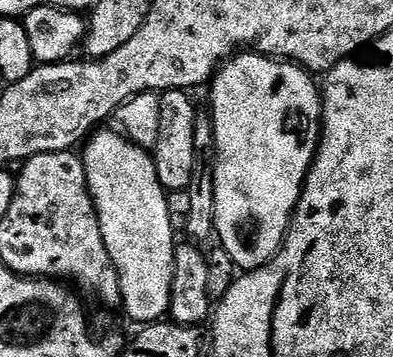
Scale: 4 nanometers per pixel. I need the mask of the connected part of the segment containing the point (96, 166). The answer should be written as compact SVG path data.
M97 130L92 133L84 141L83 149L80 153L82 162L85 164L86 184L89 187L93 204L97 210L99 218L99 226L102 228L103 242L107 246L107 254L109 261L112 262L113 268L118 274L118 286L121 288L120 307L125 307L125 312L131 319L137 323L137 326L146 326L155 324L166 319L169 303L171 302L171 278L173 277L173 250L175 247L175 234L171 230L171 214L167 214L167 193L165 187L159 182L159 174L155 170L155 162L152 155L146 149L140 148L138 144L133 143L128 136L120 131L112 130L113 132L101 132L105 130Z

